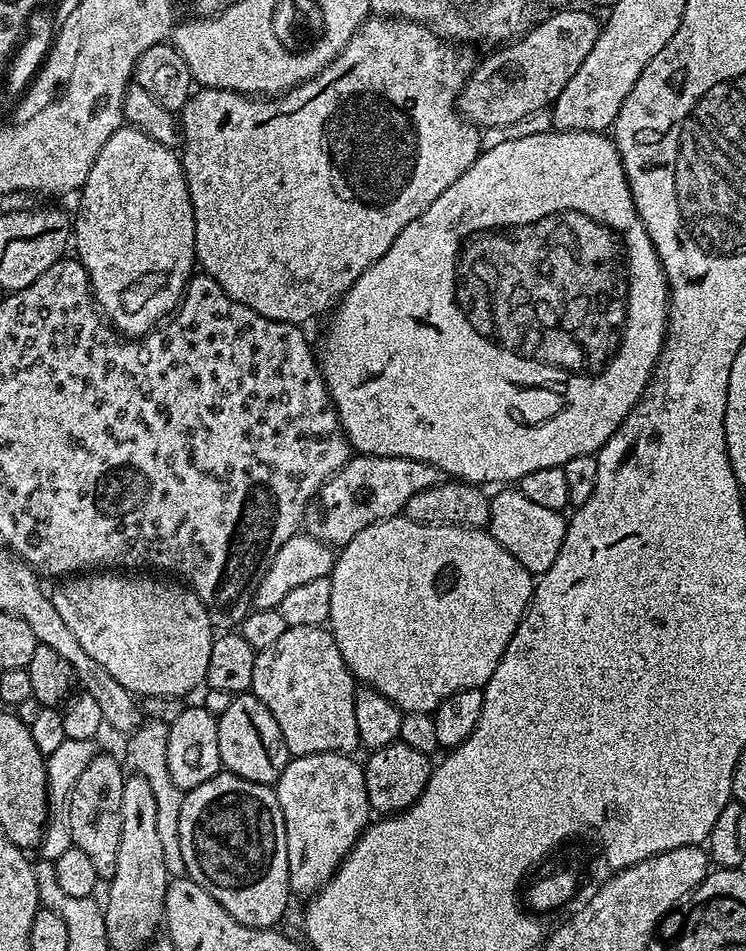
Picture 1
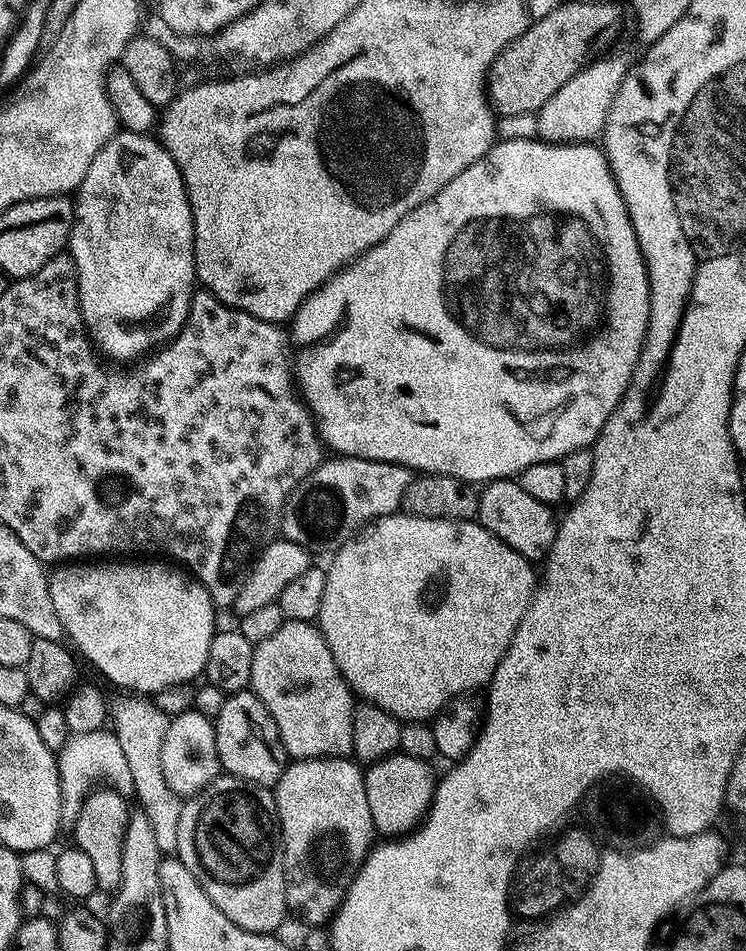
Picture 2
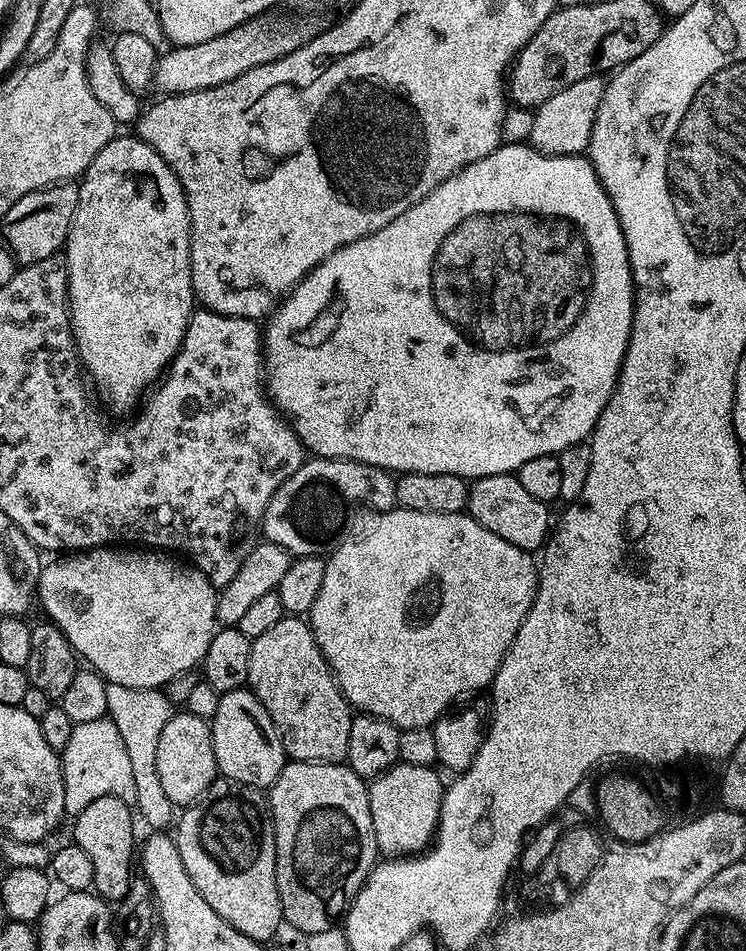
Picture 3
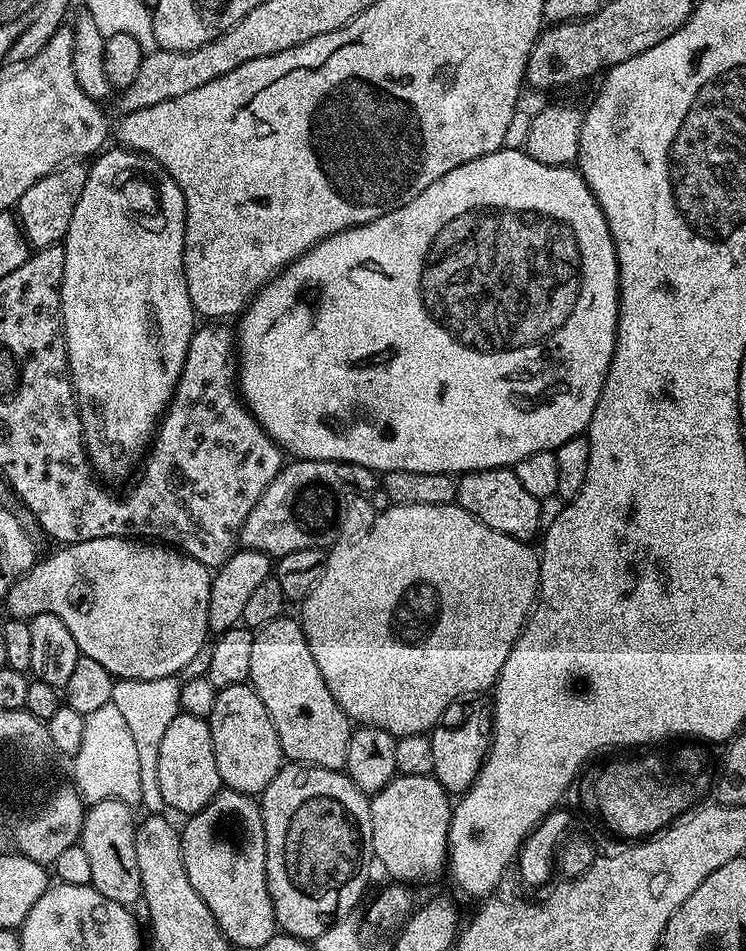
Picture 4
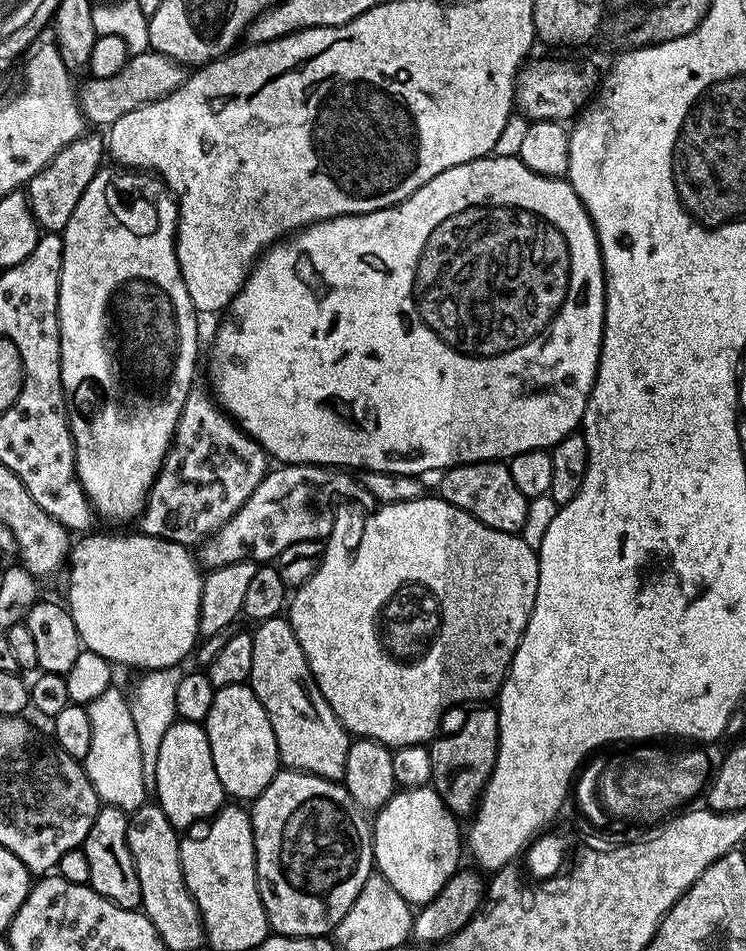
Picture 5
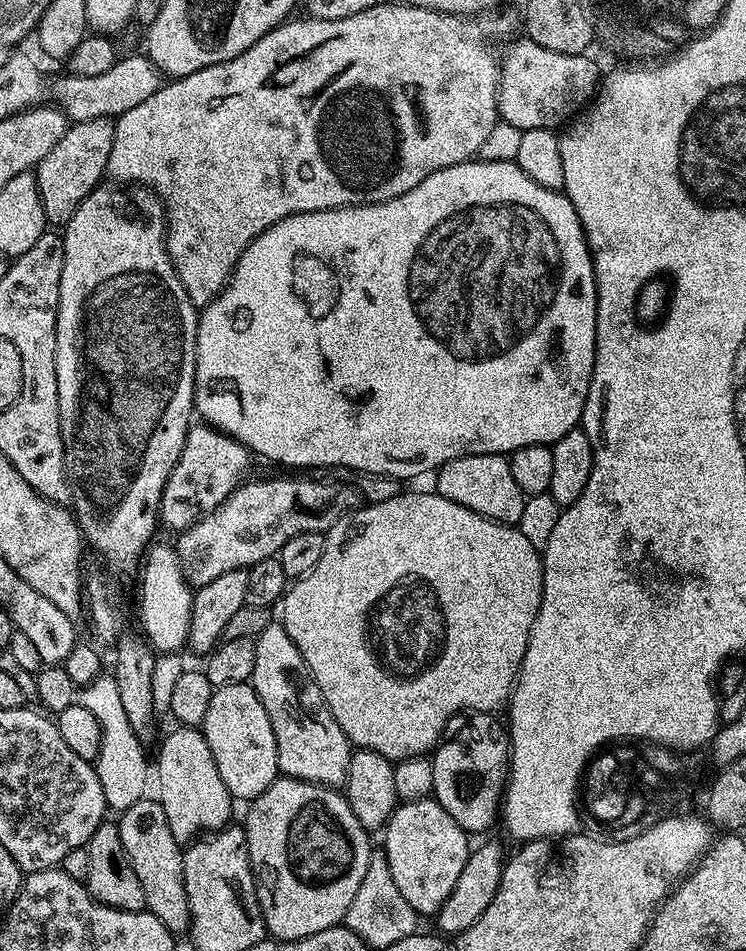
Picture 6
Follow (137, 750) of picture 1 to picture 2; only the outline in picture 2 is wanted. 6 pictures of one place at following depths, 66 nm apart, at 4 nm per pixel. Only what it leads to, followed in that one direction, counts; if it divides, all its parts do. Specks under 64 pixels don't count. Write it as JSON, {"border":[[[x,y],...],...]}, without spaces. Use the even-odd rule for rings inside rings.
{"border":[[[124,694],[120,701],[110,708],[110,724],[118,743],[122,745],[122,755],[130,765],[130,778],[135,799],[140,799],[139,807],[150,818],[154,829],[154,839],[158,841],[161,853],[175,853],[178,846],[178,818],[182,818],[184,805],[182,798],[170,790],[166,778],[162,778],[162,742],[166,738],[168,717],[151,699],[140,694]]]}

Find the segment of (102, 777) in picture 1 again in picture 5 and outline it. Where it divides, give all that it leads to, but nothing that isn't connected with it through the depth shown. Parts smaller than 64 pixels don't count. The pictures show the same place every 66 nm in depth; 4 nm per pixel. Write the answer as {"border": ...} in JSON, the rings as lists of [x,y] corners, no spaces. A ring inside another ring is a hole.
{"border":[[[101,807],[100,813],[94,818],[94,826],[90,826],[90,834],[86,834],[82,847],[86,854],[86,862],[90,862],[88,887],[118,906],[139,909],[142,886],[138,882],[138,870],[134,866],[134,858],[130,854],[128,845],[128,818],[129,813],[123,812],[121,808]]]}

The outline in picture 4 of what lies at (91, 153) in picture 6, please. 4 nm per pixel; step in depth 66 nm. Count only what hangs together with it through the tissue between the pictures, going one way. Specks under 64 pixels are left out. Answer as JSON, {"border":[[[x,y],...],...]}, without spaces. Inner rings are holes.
{"border":[[[69,162],[46,174],[46,178],[38,178],[38,182],[34,182],[34,186],[30,186],[16,204],[14,212],[20,221],[20,229],[33,249],[61,243],[70,230],[70,218],[74,218],[78,198],[88,181],[88,168],[82,165],[80,162]]]}

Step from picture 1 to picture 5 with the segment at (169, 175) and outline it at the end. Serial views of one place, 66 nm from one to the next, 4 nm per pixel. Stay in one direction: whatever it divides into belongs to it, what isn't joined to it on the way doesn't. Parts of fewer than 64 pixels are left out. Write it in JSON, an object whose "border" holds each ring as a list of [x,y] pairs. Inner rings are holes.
{"border":[[[119,166],[101,167],[100,171],[94,174],[94,178],[90,182],[90,186],[86,186],[86,190],[82,194],[82,198],[78,198],[78,206],[74,210],[74,214],[70,214],[70,222],[66,222],[63,230],[64,249],[62,250],[62,274],[60,275],[60,289],[58,290],[58,302],[56,303],[56,313],[60,319],[60,369],[62,370],[62,386],[64,387],[64,397],[68,403],[68,425],[72,431],[72,441],[76,447],[76,473],[78,474],[78,482],[82,486],[82,490],[86,494],[86,498],[92,504],[92,511],[97,517],[100,516],[104,520],[113,520],[116,524],[124,524],[127,520],[135,521],[137,517],[143,513],[144,504],[148,501],[148,491],[152,488],[152,484],[156,480],[156,476],[160,473],[160,468],[167,458],[169,450],[172,448],[172,439],[176,436],[176,427],[180,424],[180,419],[184,413],[186,406],[186,398],[190,394],[190,390],[194,386],[192,380],[196,376],[196,319],[198,313],[195,306],[190,302],[190,294],[186,290],[186,282],[182,278],[182,270],[178,266],[178,258],[176,257],[176,197],[168,191],[163,180],[155,174],[149,174],[139,170],[129,170]]]}

